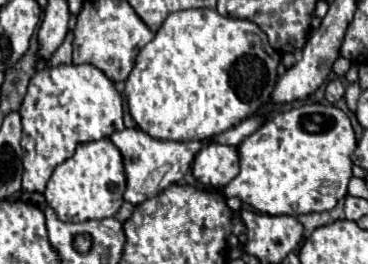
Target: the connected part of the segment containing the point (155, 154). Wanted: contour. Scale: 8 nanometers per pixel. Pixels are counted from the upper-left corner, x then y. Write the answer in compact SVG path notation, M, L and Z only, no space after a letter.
M124 129L124 131L116 131L112 137L112 143L120 149L122 157L124 157L124 167L126 167L126 177L128 177L128 187L124 193L124 201L138 205L142 201L146 201L150 195L144 193L144 181L148 179L148 175L152 175L154 171L162 169L162 177L158 181L158 191L164 191L166 187L170 187L170 183L178 183L186 171L190 169L190 163L194 161L194 155L202 149L202 141L186 141L186 143L176 143L176 141L158 141L152 139L148 133L144 133L142 129Z

